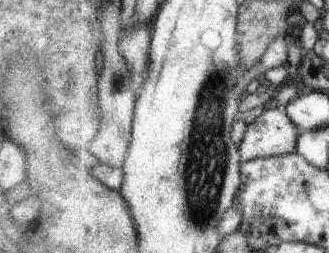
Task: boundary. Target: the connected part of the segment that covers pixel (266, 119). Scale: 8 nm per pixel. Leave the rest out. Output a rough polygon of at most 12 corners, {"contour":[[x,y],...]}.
{"contour":[[266,108],[248,126],[243,162],[297,152],[300,129]]}

